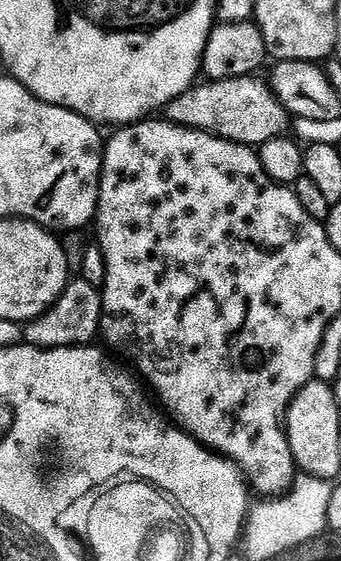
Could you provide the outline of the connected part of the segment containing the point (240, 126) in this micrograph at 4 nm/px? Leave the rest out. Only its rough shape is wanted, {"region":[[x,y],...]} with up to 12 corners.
{"region":[[265,80],[189,87],[167,105],[177,127],[253,149],[290,116]]}

